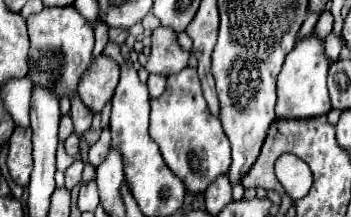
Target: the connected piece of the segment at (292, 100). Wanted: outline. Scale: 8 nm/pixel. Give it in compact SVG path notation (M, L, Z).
M306 37L298 41L296 47L288 53L284 67L278 75L278 103L276 117L278 119L308 119L328 115L330 99L326 89L326 73L330 67L330 59L324 55L324 43L316 41L316 37Z

